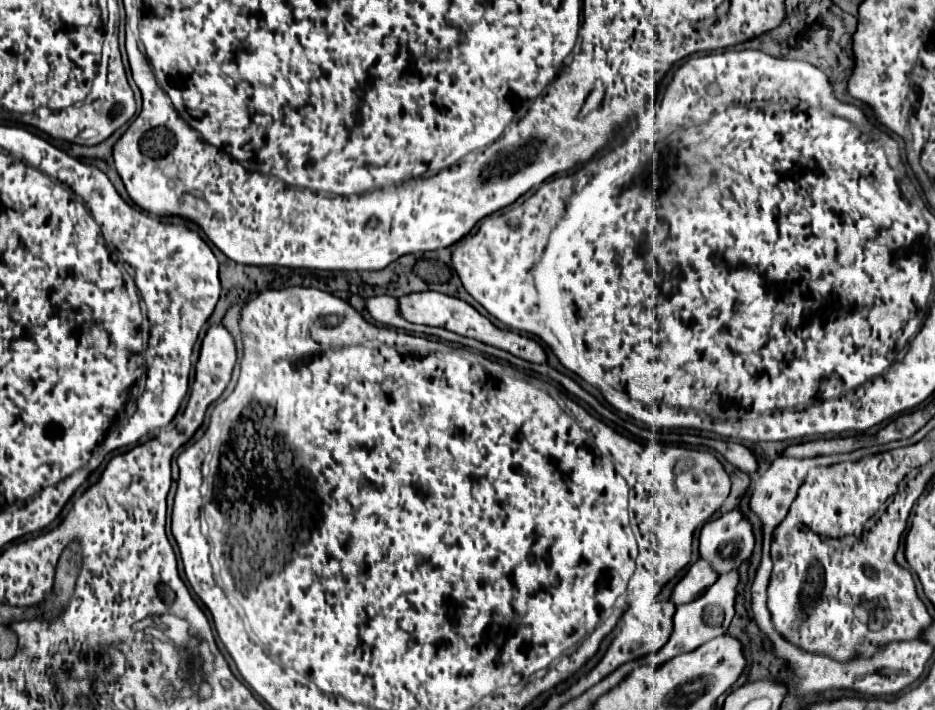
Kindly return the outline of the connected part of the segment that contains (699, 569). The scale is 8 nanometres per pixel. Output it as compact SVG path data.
M698 559L688 573L682 577L682 581L674 587L672 603L688 603L700 597L710 585L714 585L718 579L718 573L712 569L712 565L706 559Z

